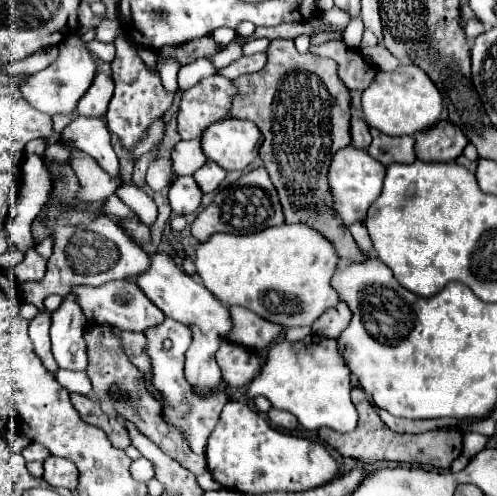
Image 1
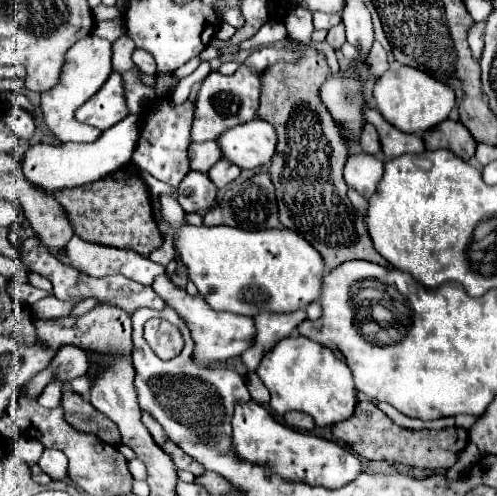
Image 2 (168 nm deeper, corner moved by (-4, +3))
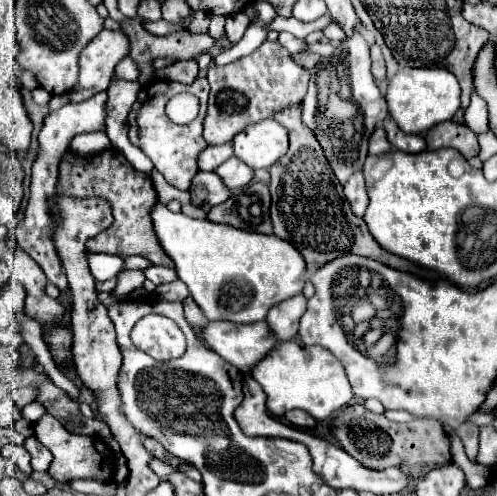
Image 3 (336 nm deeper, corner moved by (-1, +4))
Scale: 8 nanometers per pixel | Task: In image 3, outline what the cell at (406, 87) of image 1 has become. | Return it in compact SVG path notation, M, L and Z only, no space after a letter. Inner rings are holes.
M403 68L389 82L387 104L391 118L407 134L423 134L439 122L451 120L459 110L461 88L457 78L445 68Z

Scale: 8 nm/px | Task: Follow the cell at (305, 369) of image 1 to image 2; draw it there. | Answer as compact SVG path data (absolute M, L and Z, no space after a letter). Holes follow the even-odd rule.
M304 335L282 339L270 353L266 353L256 369L256 375L270 391L270 407L284 415L290 409L308 413L318 427L334 425L350 419L356 407L356 387L350 367L340 361L326 345L316 343Z

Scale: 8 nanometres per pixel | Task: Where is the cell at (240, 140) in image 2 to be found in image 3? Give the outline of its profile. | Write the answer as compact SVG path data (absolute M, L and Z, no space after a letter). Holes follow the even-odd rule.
M275 120L251 124L233 138L235 156L251 168L271 168L287 152L287 146L287 130Z

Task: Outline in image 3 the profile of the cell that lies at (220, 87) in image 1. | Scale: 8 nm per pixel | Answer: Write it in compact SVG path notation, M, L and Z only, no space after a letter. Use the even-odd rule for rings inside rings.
M263 42L253 54L243 56L225 66L209 68L209 108L203 124L203 138L207 144L227 144L239 134L245 126L255 124L259 120L273 118L275 112L301 104L307 92L309 72L293 62L291 54L279 42Z

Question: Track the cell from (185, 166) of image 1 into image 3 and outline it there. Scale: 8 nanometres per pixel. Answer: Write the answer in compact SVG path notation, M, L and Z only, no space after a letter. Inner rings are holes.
M231 144L207 146L207 150L203 150L199 154L199 170L217 170L219 164L223 164L225 160L229 160L231 156L235 156Z

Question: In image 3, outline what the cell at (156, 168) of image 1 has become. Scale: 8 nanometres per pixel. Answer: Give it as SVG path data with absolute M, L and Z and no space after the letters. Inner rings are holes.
M199 76L189 86L173 84L173 82L151 84L151 86L141 88L141 92L137 96L137 102L133 104L133 108L129 112L129 140L147 154L147 158L153 162L153 166L165 176L165 180L171 186L175 186L179 190L185 190L185 192L191 186L191 178L199 172L197 156L207 148L207 142L201 136L203 118L205 118L205 110L207 110L207 96L209 96L209 82L207 82L205 76ZM175 92L191 92L201 100L203 114L199 114L197 124L177 126L165 116L165 104L171 96L175 96Z

